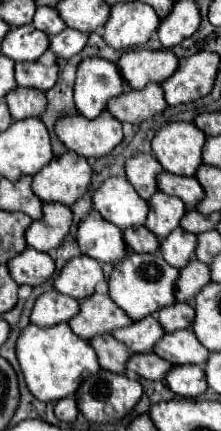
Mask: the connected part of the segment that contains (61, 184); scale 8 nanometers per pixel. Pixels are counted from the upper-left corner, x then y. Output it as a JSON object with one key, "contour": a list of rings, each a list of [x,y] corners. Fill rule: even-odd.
{"contour":[[[66,152],[54,158],[32,178],[32,190],[42,202],[60,202],[74,206],[90,188],[92,168],[86,158]]]}

